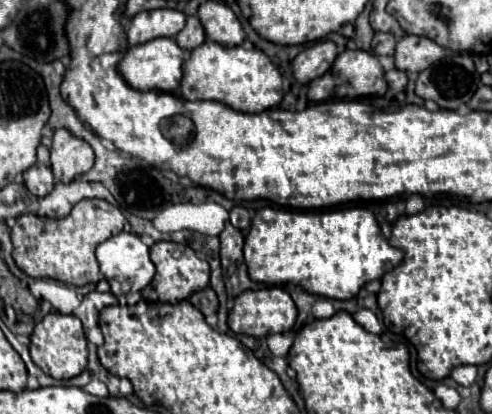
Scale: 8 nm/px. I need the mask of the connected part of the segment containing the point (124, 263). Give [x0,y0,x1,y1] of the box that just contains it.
[97,231,155,297]

